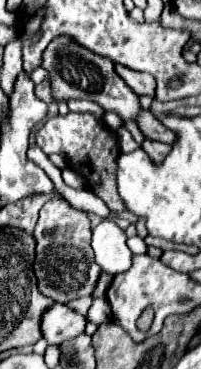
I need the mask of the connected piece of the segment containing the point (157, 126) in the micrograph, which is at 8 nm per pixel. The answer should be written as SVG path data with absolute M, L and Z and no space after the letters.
M54 39L54 43L50 43L50 47L46 47L46 51L44 51L42 67L52 77L54 99L62 99L62 101L90 99L106 111L116 111L124 121L128 121L128 119L138 121L140 131L148 139L156 139L156 141L170 143L170 145L176 141L174 131L170 131L162 123L158 123L158 119L150 111L140 109L138 95L134 95L130 91L130 87L126 87L126 83L122 83L122 79L114 71L114 63L110 63L110 59L102 59L100 55L90 55L90 51L82 51L82 47L78 47L76 43L70 43L68 39Z

